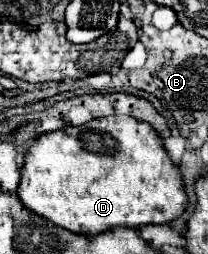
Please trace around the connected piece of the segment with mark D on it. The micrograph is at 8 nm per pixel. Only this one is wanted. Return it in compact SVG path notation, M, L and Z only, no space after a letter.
M131 116L93 118L81 126L65 126L41 134L25 154L17 196L21 204L37 216L87 236L115 226L135 228L143 224L165 224L179 218L187 204L181 172L165 154L161 138L147 122L139 122Z

